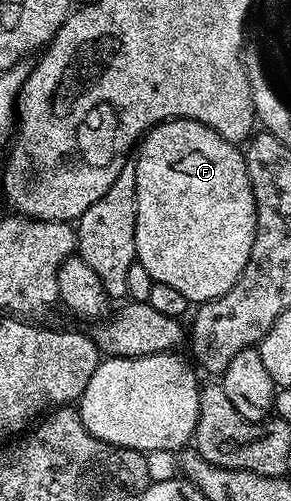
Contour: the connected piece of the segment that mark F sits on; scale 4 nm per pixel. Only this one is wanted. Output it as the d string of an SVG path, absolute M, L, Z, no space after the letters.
M164 120L153 125L143 135L132 163L136 170L136 263L148 270L154 282L164 282L175 290L180 290L180 294L184 294L184 298L188 298L191 305L206 304L209 300L219 300L224 294L228 294L228 290L236 286L236 278L240 278L252 254L252 242L256 234L256 202L252 194L252 182L248 182L248 166L243 149L220 138L216 130L195 120Z

